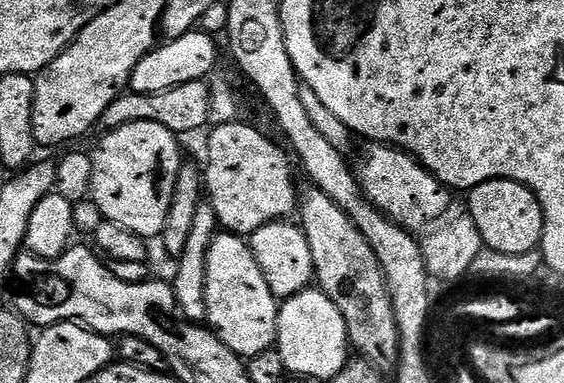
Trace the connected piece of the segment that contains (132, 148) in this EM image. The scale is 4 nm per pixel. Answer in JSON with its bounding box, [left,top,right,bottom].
[90,121,185,239]

